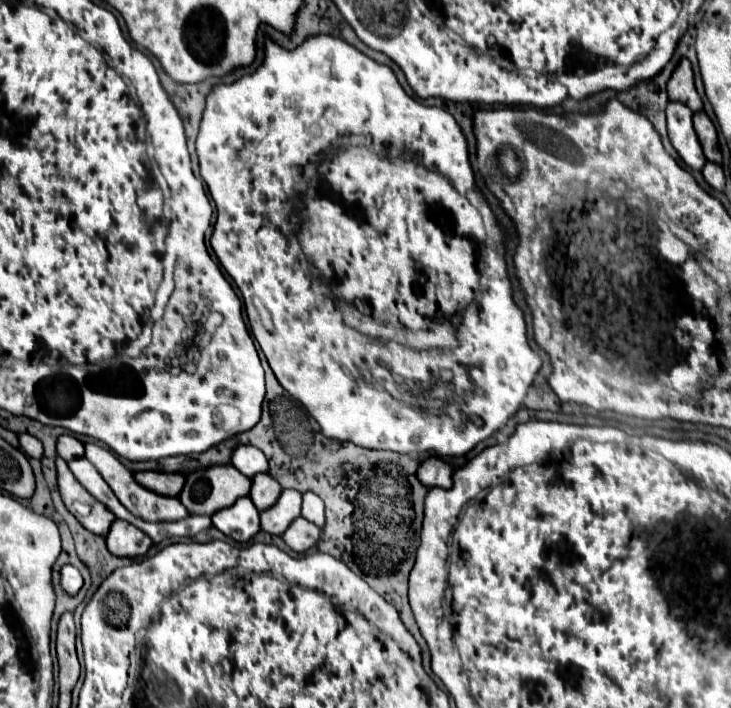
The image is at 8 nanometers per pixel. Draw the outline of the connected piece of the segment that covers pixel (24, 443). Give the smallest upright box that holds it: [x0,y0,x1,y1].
[17,434,43,458]

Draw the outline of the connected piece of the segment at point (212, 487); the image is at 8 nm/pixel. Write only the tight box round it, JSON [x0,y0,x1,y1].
[177,466,251,516]

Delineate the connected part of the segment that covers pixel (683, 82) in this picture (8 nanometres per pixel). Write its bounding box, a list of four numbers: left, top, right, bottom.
[669,58,703,112]

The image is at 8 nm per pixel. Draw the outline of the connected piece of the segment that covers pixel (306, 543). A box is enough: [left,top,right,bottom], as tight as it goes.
[283,518,321,552]

